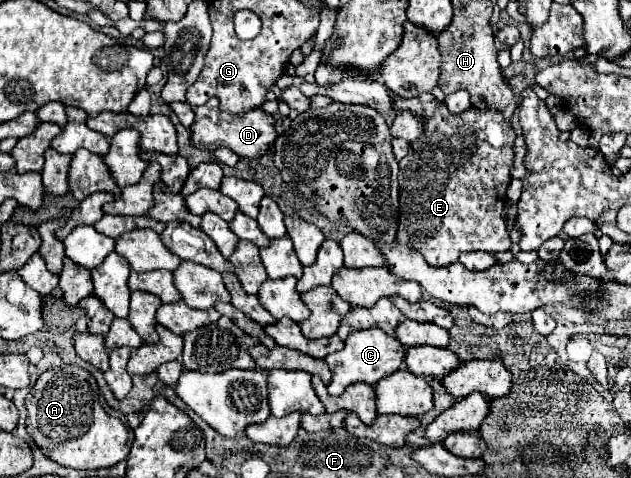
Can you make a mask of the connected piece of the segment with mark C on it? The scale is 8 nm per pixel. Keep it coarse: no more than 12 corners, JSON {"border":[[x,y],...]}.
{"border":[[382,329],[352,331],[326,357],[330,395],[376,385],[400,369],[404,347]]}

